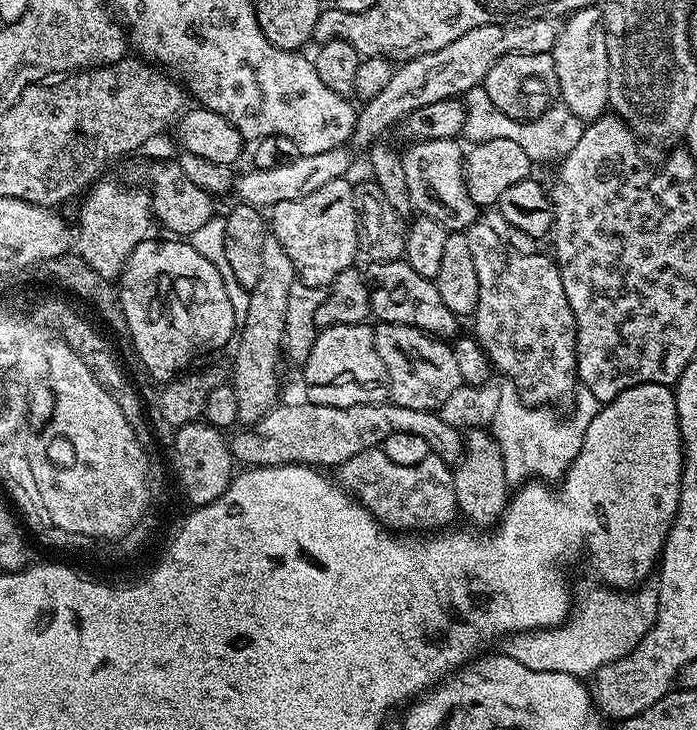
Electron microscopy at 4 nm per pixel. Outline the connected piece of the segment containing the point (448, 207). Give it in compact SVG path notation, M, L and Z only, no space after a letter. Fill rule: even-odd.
M418 140L409 143L408 149L403 149L402 152L402 170L406 170L406 190L410 190L410 202L413 209L421 216L429 216L434 218L434 222L438 222L444 228L447 228L449 232L463 232L475 222L478 215L478 205L472 200L467 190L467 183L464 180L464 161L465 153L460 150L459 143L456 140Z

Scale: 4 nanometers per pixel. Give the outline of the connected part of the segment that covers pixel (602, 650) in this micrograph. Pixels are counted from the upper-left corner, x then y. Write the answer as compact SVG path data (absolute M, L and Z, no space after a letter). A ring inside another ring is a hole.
M648 586L639 590L603 590L588 592L577 599L574 611L557 628L542 628L521 632L507 641L507 655L530 670L546 670L561 677L591 677L602 666L621 660L638 646L638 642L652 629L657 593Z

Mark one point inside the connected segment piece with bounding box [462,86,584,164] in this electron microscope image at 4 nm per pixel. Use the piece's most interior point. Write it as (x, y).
(551, 136)

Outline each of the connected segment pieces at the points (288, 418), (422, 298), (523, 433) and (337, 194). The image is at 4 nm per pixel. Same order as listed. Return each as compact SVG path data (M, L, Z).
M307 402L283 404L271 408L258 422L241 427L241 432L231 433L232 459L237 465L269 468L279 464L306 464L332 470L354 458L354 454L380 448L392 432L418 434L418 438L426 438L429 453L442 458L442 462L450 466L459 464L464 454L461 429L450 426L450 422L442 422L436 412L410 410L391 402L358 406L322 406Z
M403 258L381 264L369 263L367 267L366 279L372 307L371 315L377 316L375 318L377 321L414 326L437 338L452 338L457 335L458 318L447 308L446 302L442 302L442 294L438 294L435 280L422 278L422 274L410 270L408 261Z
M509 380L503 381L498 390L497 411L488 429L502 451L502 464L509 485L519 486L529 480L544 482L562 480L574 458L581 452L586 427L590 426L600 413L602 402L595 398L590 390L580 386L575 389L572 398L572 403L574 402L572 414L560 416L556 412L557 409L549 405L525 403L517 387Z
M348 178L332 181L306 195L306 198L273 204L270 209L270 232L278 238L278 242L282 242L282 250L286 250L290 262L294 262L299 283L327 289L328 284L334 282L338 274L342 274L342 270L357 263L356 256L360 252L360 222L356 215L356 189L353 181Z

